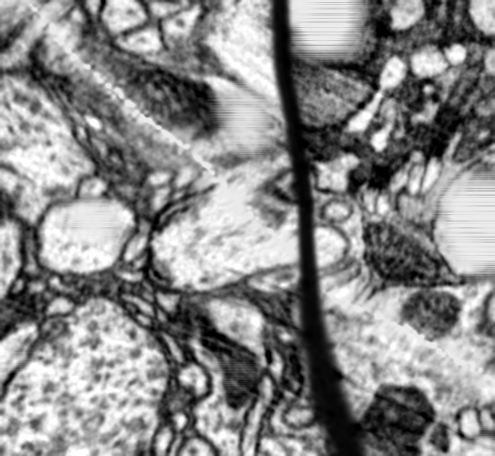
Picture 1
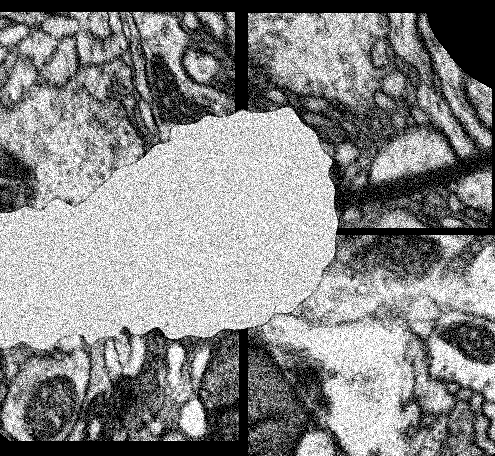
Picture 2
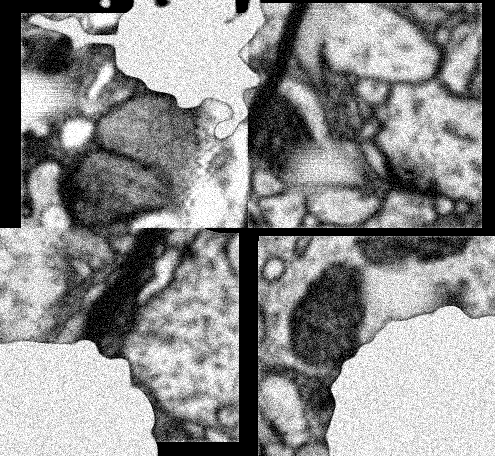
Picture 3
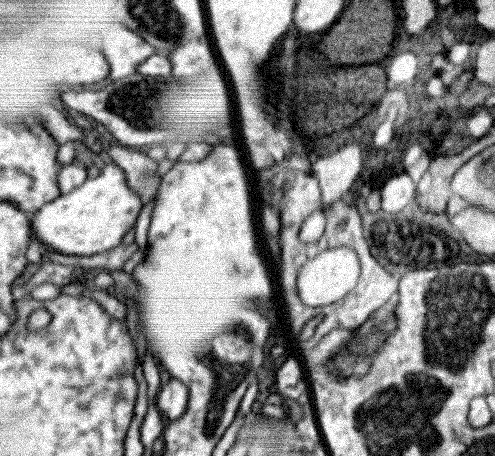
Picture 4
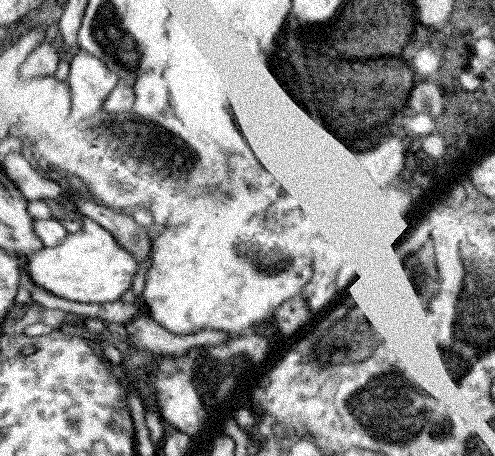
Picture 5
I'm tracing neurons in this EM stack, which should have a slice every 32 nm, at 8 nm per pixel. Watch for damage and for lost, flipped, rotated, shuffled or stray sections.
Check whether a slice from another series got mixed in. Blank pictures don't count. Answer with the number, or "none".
none

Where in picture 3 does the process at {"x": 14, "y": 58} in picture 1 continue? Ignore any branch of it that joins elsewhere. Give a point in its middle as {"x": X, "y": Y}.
{"x": 407, "y": 210}

